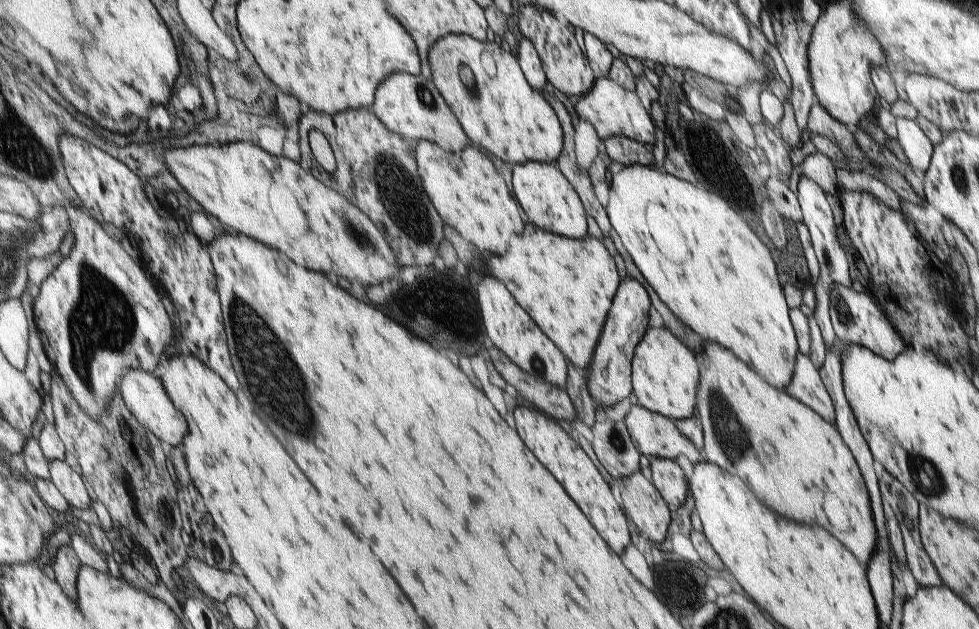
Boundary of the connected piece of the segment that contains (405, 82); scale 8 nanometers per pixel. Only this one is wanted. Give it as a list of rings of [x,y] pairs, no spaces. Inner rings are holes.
[[[392,73],[376,93],[374,113],[389,131],[399,134],[413,144],[430,141],[452,154],[462,152],[470,144],[469,138],[460,128],[445,98],[438,92],[428,74],[414,76],[408,73]]]

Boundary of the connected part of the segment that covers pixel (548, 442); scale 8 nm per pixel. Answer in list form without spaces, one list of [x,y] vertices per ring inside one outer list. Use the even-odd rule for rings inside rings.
[[[526,407],[512,408],[516,420],[518,434],[528,446],[532,446],[532,454],[554,475],[554,478],[568,492],[568,496],[580,506],[604,542],[620,556],[631,544],[631,534],[626,526],[626,516],[612,496],[606,480],[600,476],[598,468],[590,460],[588,454],[564,432],[564,429],[552,417],[538,410]]]

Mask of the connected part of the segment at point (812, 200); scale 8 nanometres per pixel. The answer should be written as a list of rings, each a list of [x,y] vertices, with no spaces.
[[[804,175],[795,176],[794,190],[799,200],[803,212],[803,222],[808,227],[811,234],[811,241],[813,244],[814,252],[819,262],[819,279],[816,285],[813,286],[816,289],[817,306],[814,316],[818,326],[820,327],[825,346],[828,349],[832,349],[834,346],[838,346],[829,313],[828,300],[830,294],[830,288],[833,284],[841,284],[847,287],[852,287],[852,278],[850,277],[850,262],[846,257],[846,252],[842,249],[838,236],[836,235],[836,224],[834,223],[834,215],[832,215],[832,208],[826,199],[826,193],[824,190],[812,179],[808,179]]]

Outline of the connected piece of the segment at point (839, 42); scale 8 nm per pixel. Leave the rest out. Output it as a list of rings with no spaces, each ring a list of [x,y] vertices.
[[[848,2],[830,4],[811,32],[807,48],[809,71],[818,104],[838,122],[858,126],[864,116],[874,108],[877,90],[870,80],[870,66],[885,66],[886,55],[875,35],[855,15]]]

